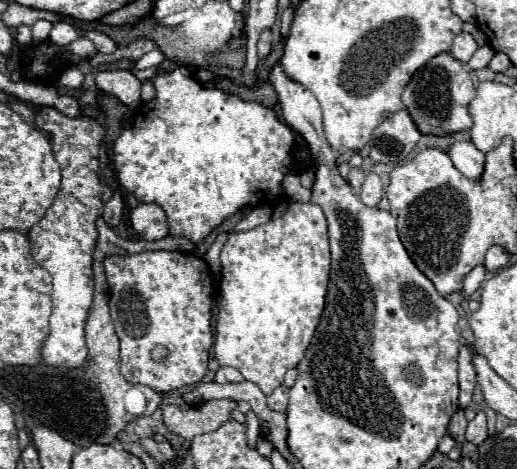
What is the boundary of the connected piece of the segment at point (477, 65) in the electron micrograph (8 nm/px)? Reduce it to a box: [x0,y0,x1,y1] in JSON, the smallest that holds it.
[468,45,494,71]

